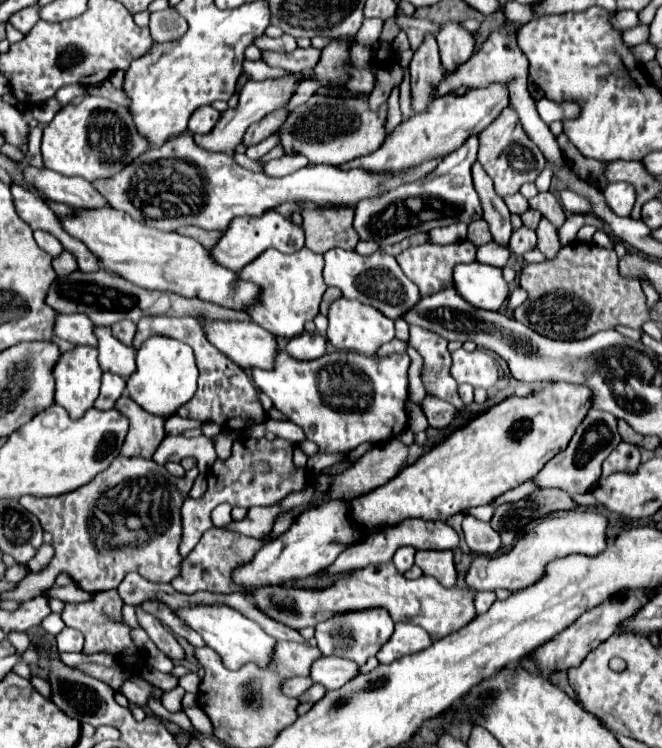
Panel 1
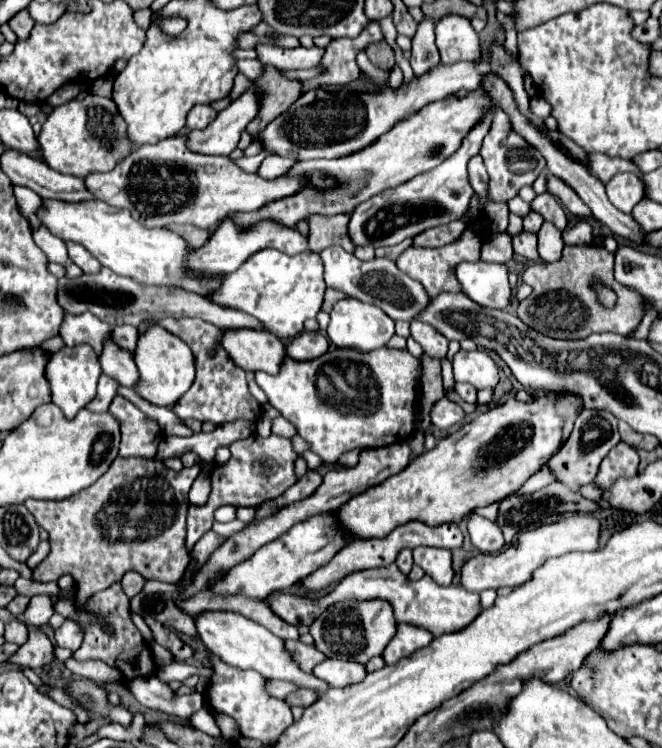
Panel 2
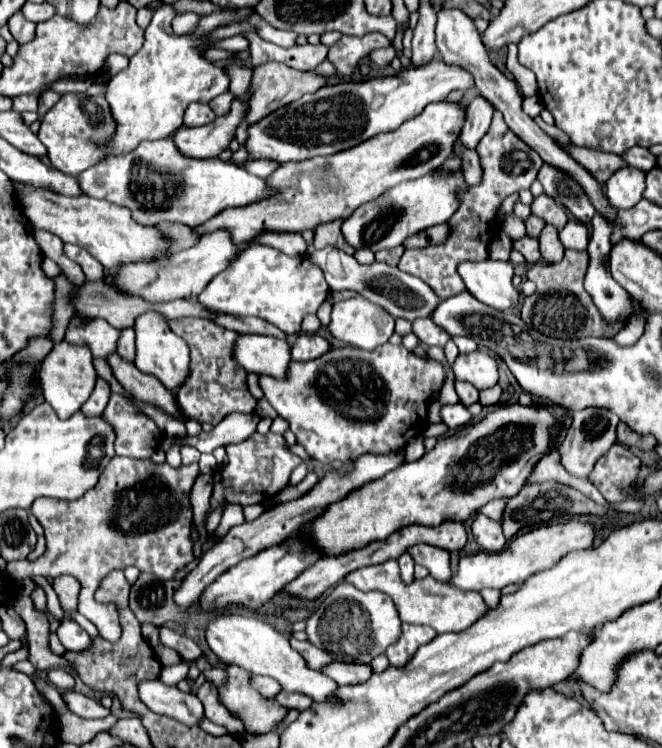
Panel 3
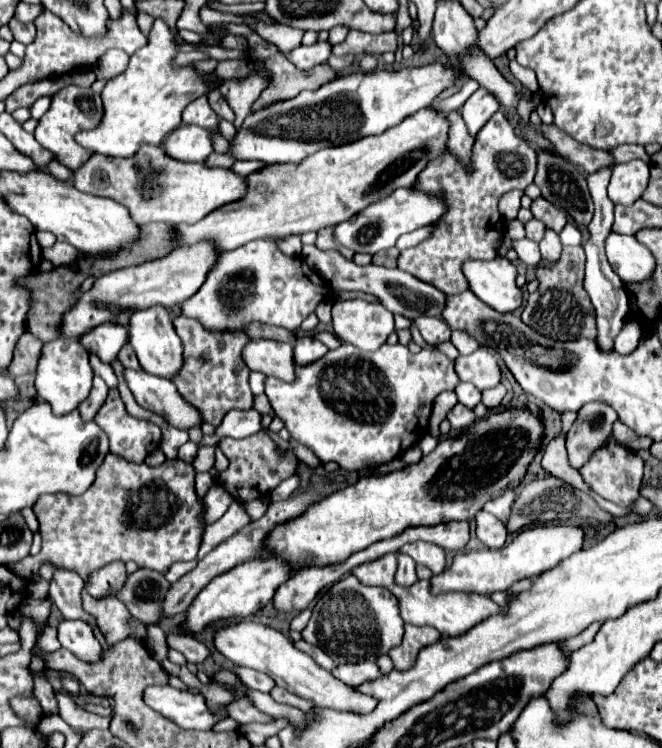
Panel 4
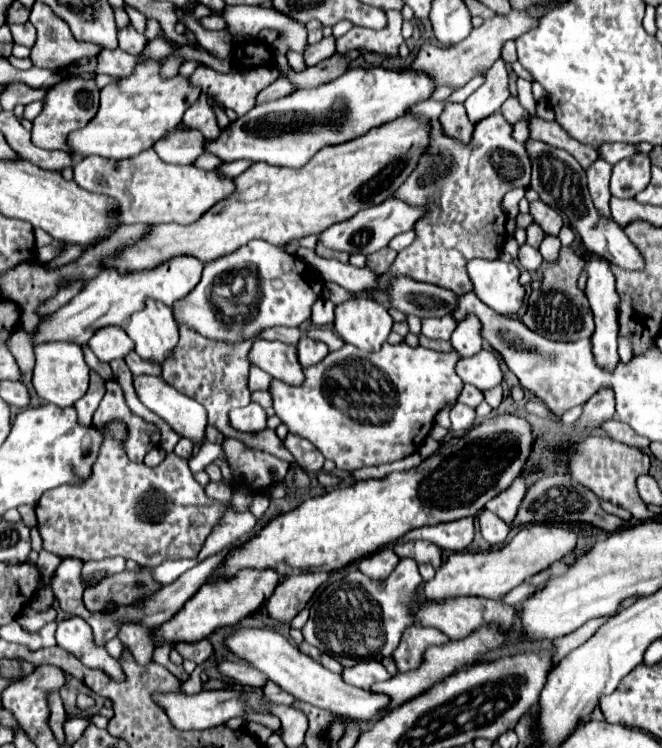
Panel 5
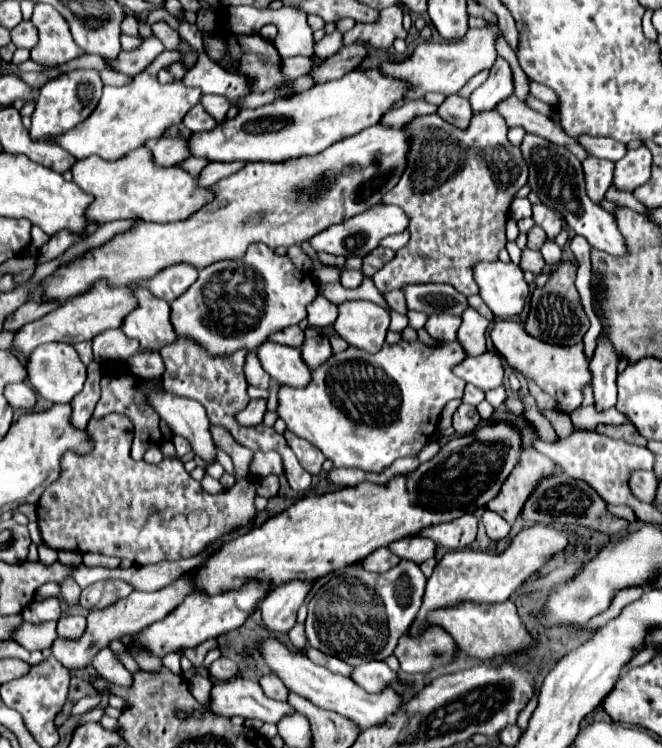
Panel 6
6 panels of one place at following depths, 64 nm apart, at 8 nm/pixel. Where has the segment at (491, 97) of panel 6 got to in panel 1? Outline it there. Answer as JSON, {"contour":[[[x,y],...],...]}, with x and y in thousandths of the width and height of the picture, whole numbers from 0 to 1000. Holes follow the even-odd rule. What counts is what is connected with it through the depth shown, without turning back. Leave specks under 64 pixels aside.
{"contour":[[[710,184],[692,201],[677,206],[653,235],[628,243],[604,249],[574,265],[547,267],[538,275],[535,305],[547,321],[568,321],[574,329],[607,324],[613,316],[628,310],[650,310],[653,305],[680,302],[686,297],[710,299],[728,291],[728,273],[713,246],[713,219],[722,206],[722,184]]]}

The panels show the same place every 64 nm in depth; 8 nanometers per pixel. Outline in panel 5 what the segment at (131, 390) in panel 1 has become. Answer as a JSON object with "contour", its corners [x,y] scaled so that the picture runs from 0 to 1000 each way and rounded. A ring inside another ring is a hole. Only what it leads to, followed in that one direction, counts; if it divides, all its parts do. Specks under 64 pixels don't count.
{"contour":[[[224,401],[221,412],[193,425],[190,444],[202,457],[202,468],[215,481],[248,487],[269,460],[269,433],[260,412],[236,401]]]}

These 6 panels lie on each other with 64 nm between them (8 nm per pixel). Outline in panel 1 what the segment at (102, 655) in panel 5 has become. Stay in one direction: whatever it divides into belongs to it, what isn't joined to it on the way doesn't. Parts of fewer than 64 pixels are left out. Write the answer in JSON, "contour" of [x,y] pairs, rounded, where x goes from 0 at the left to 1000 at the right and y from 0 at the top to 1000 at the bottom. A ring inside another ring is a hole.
{"contour":[[[97,840],[88,850],[88,872],[121,872],[124,869],[124,850],[112,840]]]}

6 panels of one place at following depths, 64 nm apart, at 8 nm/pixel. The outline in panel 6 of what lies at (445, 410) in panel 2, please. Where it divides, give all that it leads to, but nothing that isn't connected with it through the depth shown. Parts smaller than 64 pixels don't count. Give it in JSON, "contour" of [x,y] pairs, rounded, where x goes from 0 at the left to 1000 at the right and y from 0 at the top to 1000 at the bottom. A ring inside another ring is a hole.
{"contour":[[[695,540],[683,556],[683,570],[692,580],[716,578],[722,567],[725,567],[725,556],[719,551],[719,543],[710,543],[710,540]]]}

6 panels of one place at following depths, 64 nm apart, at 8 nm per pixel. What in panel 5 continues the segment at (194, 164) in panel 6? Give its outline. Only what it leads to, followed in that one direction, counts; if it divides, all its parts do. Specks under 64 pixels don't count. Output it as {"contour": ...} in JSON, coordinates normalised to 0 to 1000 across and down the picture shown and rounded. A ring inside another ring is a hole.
{"contour":[[[311,203],[311,209],[302,209],[302,214],[299,214],[296,219],[302,219],[302,225],[308,225],[308,227],[320,227],[320,225],[335,222],[338,214],[329,211],[329,209],[323,209],[323,206],[314,206],[314,203]]]}

